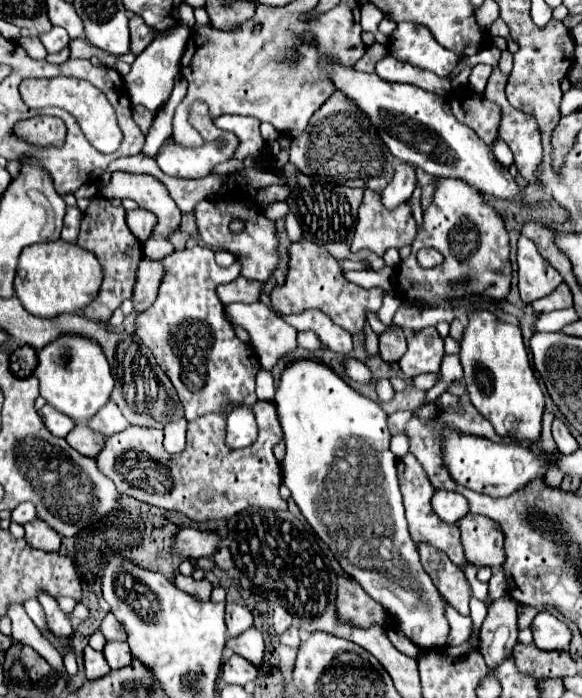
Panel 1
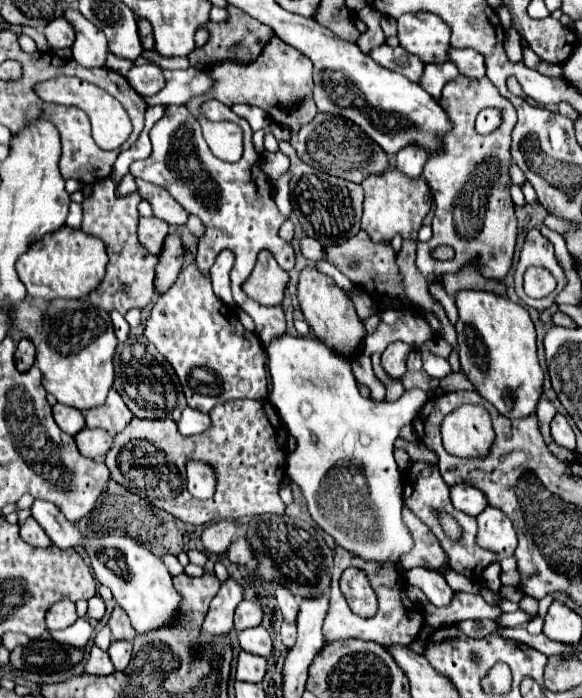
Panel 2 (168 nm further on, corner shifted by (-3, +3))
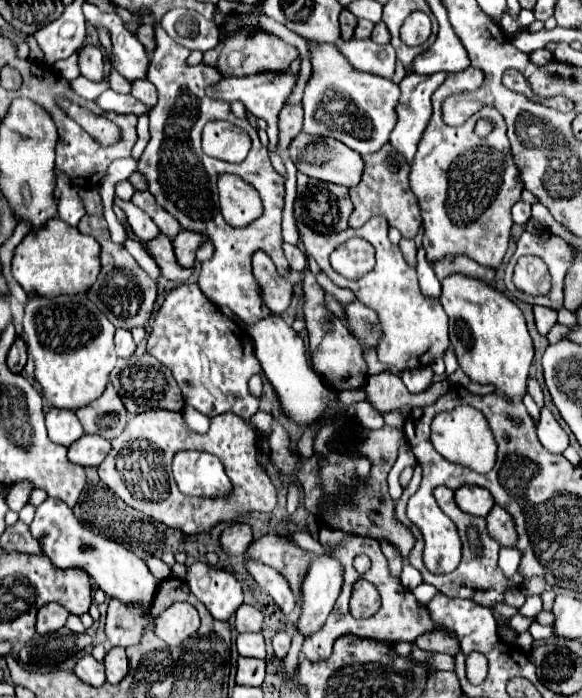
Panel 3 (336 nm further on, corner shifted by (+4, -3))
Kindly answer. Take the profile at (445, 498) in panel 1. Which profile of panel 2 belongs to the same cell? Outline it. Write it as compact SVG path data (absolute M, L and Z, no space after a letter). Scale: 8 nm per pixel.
M455 484L451 488L451 502L457 510L461 510L469 516L479 516L489 504L479 488L467 486L467 484Z

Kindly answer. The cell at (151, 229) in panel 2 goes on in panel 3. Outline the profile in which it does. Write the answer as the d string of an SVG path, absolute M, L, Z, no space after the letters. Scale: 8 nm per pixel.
M158 234L156 238L146 242L148 252L156 266L160 268L160 274L168 280L186 280L190 276L190 270L184 270L176 264L176 258L172 256L172 242L168 236Z

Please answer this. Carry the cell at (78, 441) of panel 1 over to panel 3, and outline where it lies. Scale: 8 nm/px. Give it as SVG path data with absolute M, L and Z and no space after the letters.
M84 434L68 448L68 460L80 466L98 466L110 452L110 442L96 434Z

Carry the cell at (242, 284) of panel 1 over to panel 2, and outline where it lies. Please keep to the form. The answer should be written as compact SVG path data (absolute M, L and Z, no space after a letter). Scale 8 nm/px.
M267 250L259 252L259 264L251 272L249 280L243 284L243 290L249 298L265 306L277 306L283 302L285 286L289 274L275 262L273 254Z

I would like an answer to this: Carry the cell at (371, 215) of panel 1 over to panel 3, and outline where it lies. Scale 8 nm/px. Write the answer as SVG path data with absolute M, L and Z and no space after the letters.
M390 144L380 148L380 152L376 154L364 156L364 162L366 170L362 174L362 180L350 188L350 198L354 202L350 228L364 226L372 216L384 216L388 226L398 228L404 238L414 238L422 224L422 216L420 216L418 198L410 190L410 180L408 180L410 166L406 164L406 160L402 160L402 156L396 156L396 152L392 152Z

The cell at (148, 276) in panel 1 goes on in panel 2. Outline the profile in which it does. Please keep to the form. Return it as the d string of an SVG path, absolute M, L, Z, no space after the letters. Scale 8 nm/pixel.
M169 234L163 246L163 252L159 256L159 264L157 264L157 278L155 278L155 290L167 292L171 282L175 282L179 270L183 268L185 262L185 248L181 244L181 236L179 234Z

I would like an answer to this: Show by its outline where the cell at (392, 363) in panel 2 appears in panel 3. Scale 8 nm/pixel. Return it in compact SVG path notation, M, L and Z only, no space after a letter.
M380 372L380 374L368 376L368 380L364 384L368 400L380 412L398 410L404 404L428 406L428 404L436 402L448 388L450 388L450 382L442 380L442 382L432 384L430 394L410 394L408 388L404 386L404 382L400 380L400 376L396 376L392 372Z

